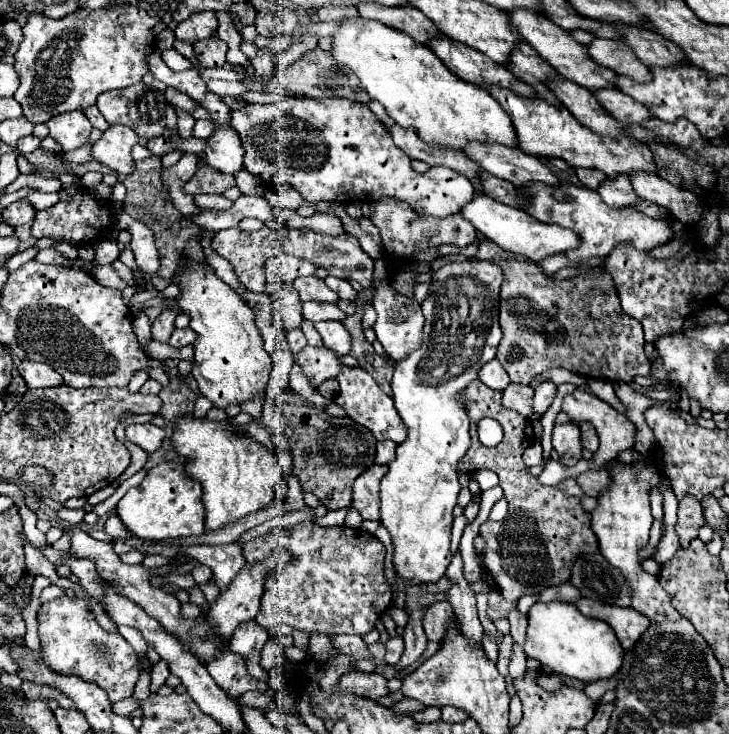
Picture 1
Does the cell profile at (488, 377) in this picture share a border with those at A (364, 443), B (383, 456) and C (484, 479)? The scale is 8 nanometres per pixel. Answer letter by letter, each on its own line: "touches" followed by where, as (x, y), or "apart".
A: apart
B: apart
C: apart

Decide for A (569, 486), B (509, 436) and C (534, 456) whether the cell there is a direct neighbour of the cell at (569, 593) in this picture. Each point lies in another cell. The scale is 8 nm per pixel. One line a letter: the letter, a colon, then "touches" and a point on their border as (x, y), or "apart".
A: apart
B: touches (553, 585)
C: apart

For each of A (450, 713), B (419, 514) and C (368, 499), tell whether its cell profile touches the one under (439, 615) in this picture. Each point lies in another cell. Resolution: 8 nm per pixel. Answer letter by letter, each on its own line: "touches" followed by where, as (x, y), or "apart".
A: apart
B: touches (425, 611)
C: apart

